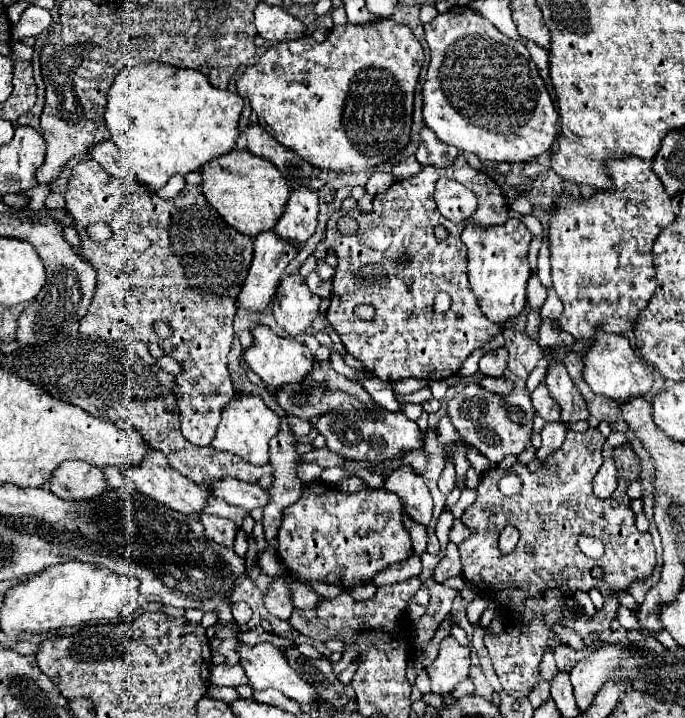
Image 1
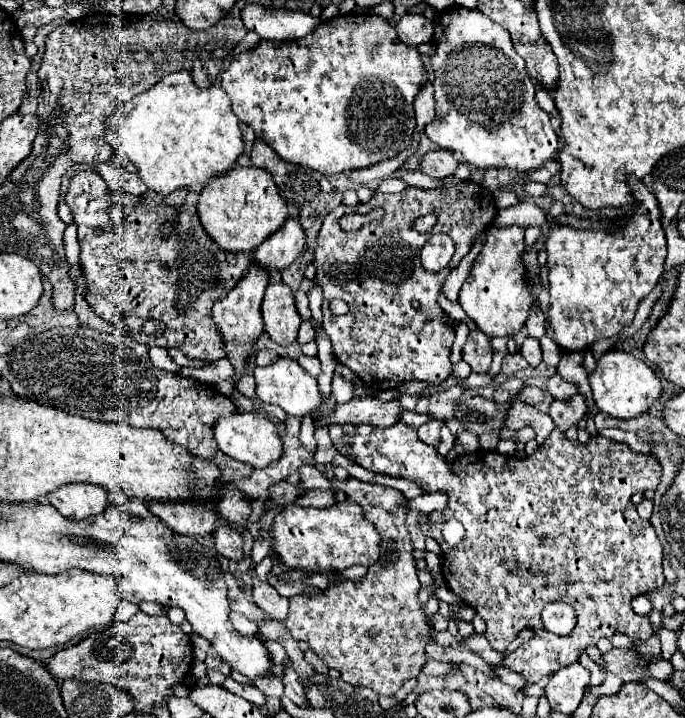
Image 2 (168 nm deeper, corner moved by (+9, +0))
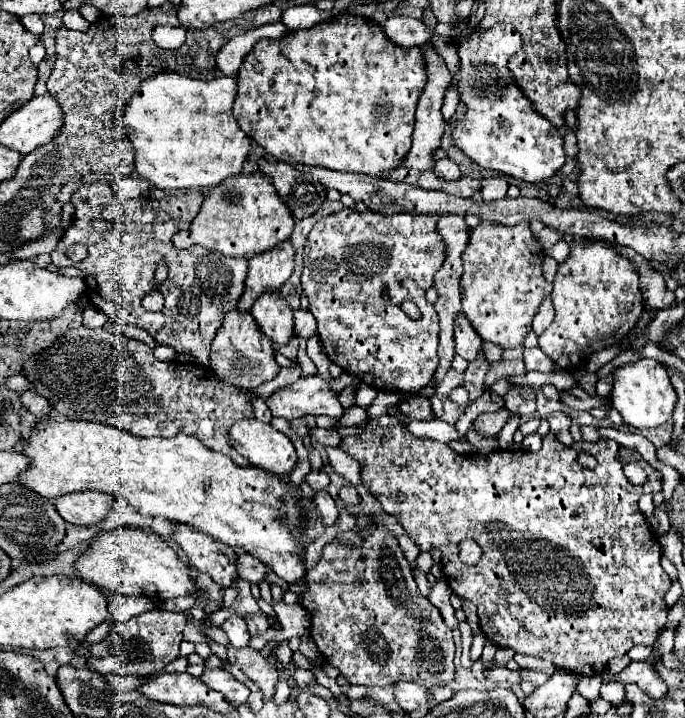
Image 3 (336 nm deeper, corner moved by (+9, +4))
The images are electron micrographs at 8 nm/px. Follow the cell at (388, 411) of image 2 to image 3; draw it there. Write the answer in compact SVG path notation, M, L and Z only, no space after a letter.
M411 397L409 401L399 403L399 411L403 419L415 419L415 421L429 421L433 419L433 409L429 399L421 397Z

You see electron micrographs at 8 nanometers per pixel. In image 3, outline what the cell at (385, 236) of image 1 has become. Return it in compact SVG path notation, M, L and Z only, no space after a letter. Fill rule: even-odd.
M343 209L315 223L307 235L301 287L309 301L309 311L317 319L323 351L335 365L359 377L363 383L377 391L417 393L433 379L437 369L439 321L433 305L425 299L425 291L433 285L433 275L445 257L445 245L435 231L435 225L435 215L381 215L371 211L359 213L353 209ZM385 287L389 295L387 299L383 297ZM405 299L413 301L421 309L423 319L413 321L403 313L401 303Z

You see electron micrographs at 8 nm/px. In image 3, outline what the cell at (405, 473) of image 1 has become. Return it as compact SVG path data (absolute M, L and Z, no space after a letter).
M357 517L357 525L367 531L367 539L361 549L329 543L315 567L307 573L307 591L299 597L299 603L311 613L311 637L317 643L321 655L329 665L337 667L351 685L385 687L385 681L413 681L425 685L445 685L455 679L455 643L453 631L445 625L439 609L421 597L411 573L411 565L403 557L397 537L385 529L371 527L369 517Z

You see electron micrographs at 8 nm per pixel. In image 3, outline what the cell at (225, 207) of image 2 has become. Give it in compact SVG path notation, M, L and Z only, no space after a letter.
M241 173L237 177L229 177L229 181L221 181L221 185L211 189L201 205L201 211L191 221L189 231L175 237L175 247L189 247L197 243L209 251L219 251L227 257L251 259L253 255L271 251L279 243L287 241L293 233L293 227L295 219L291 217L287 205L279 199L269 177L261 173Z

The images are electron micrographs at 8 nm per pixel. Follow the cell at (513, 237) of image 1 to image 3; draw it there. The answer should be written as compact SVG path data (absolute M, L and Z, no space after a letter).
M481 221L469 235L469 243L463 257L461 275L461 303L463 313L477 331L477 335L495 343L503 349L513 349L523 345L527 333L531 331L533 317L539 303L551 295L553 285L545 281L541 265L545 253L541 251L537 239L533 237L529 223L519 223L513 227L497 225L493 221Z

